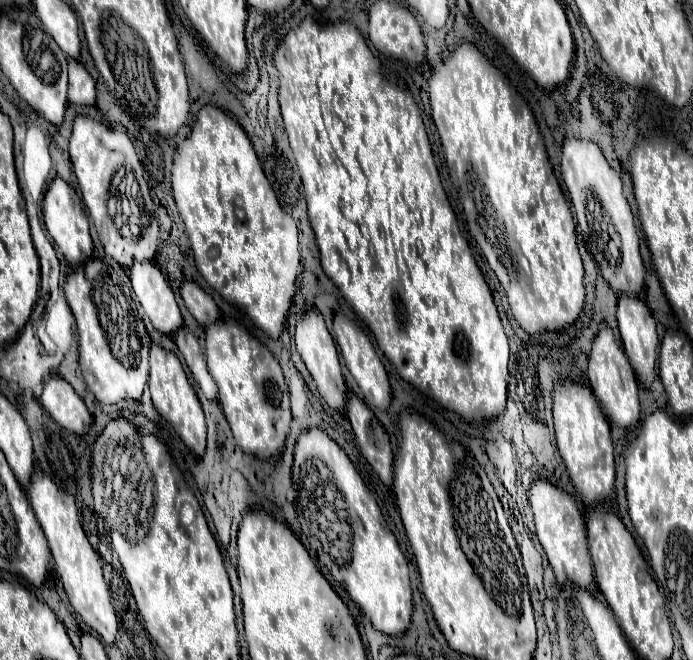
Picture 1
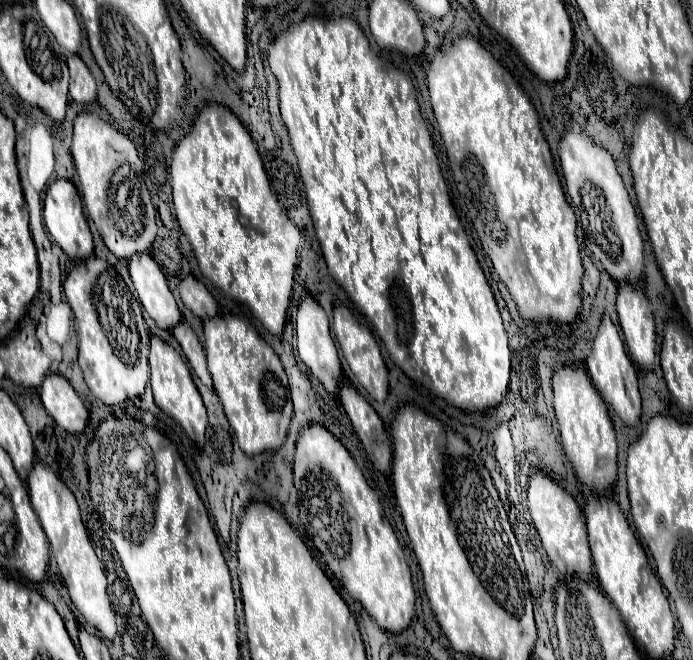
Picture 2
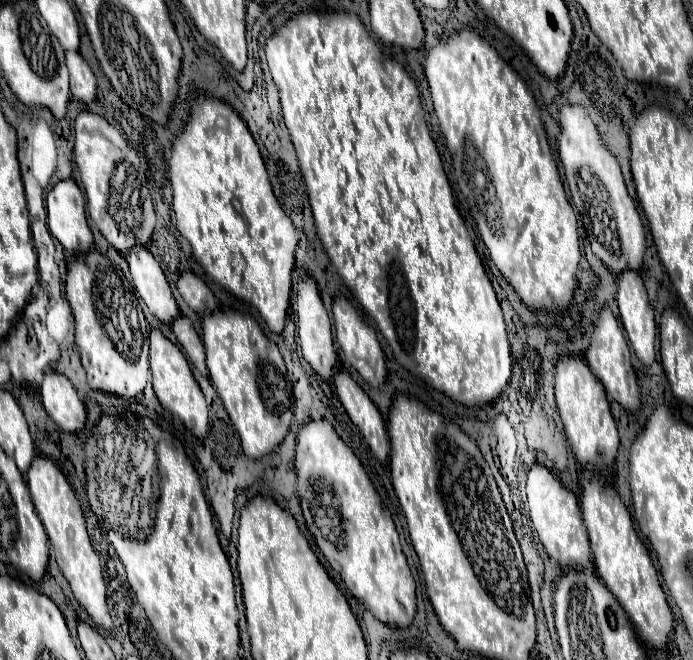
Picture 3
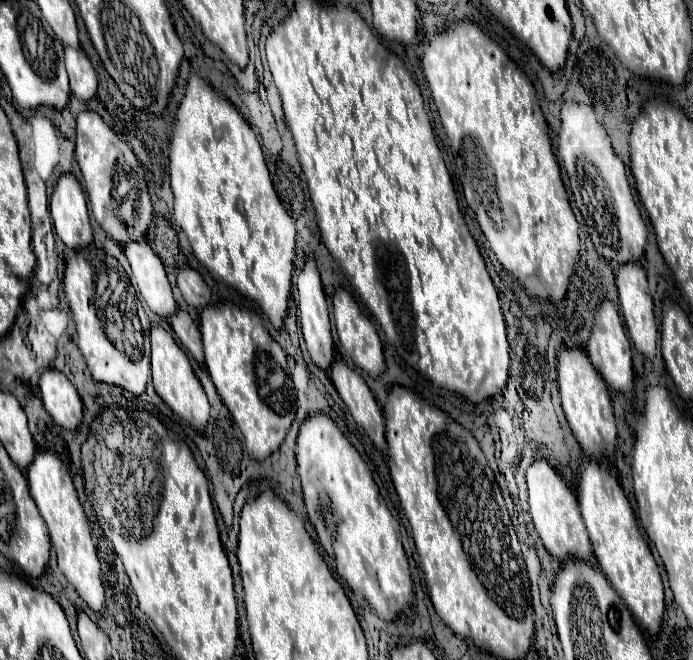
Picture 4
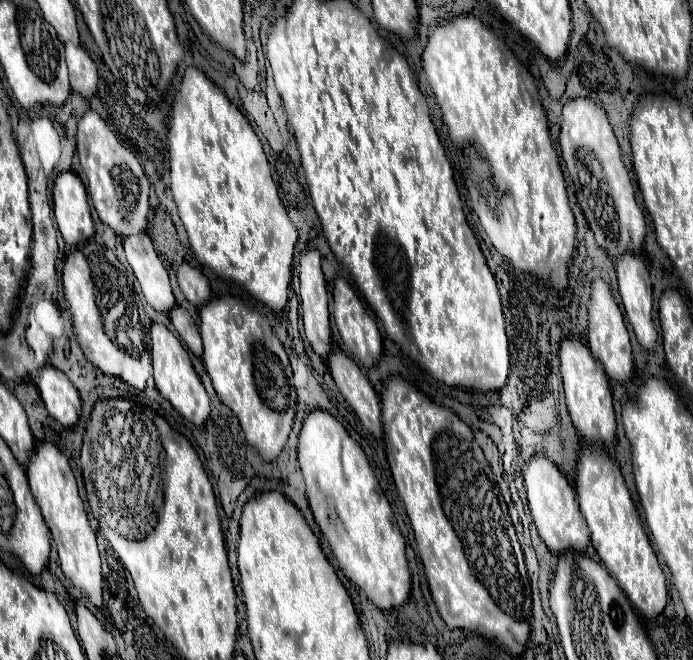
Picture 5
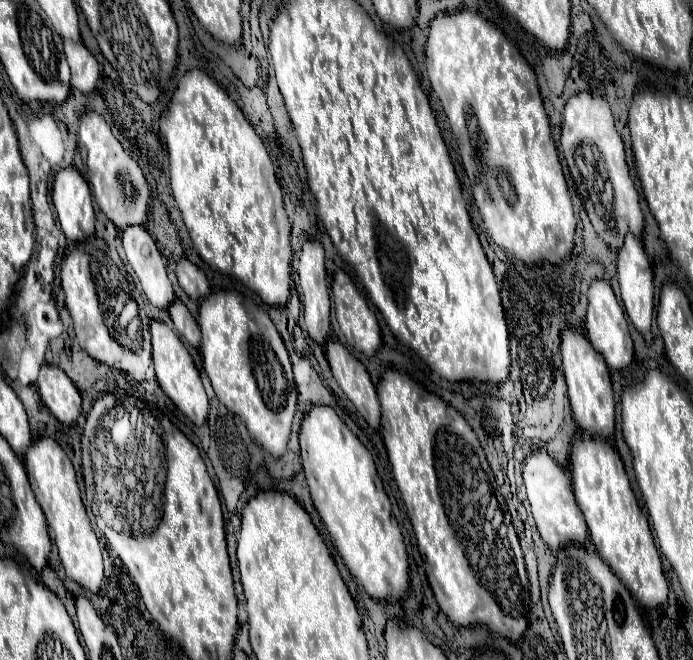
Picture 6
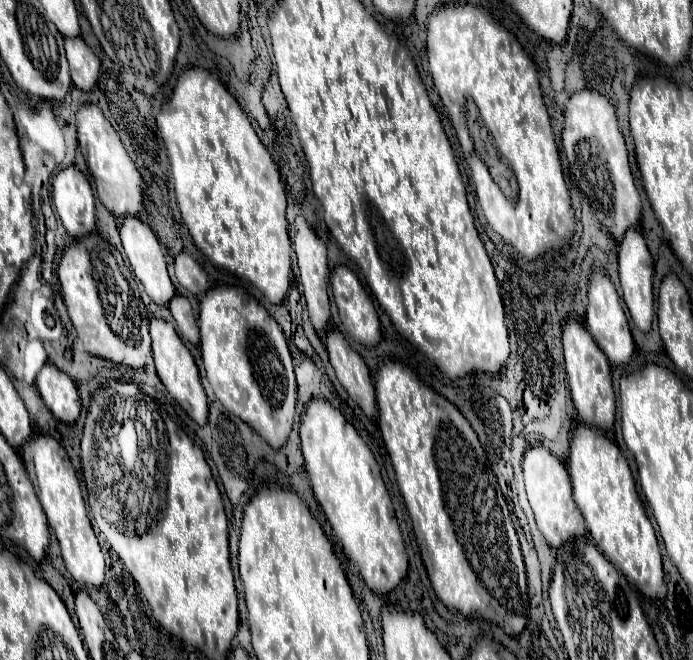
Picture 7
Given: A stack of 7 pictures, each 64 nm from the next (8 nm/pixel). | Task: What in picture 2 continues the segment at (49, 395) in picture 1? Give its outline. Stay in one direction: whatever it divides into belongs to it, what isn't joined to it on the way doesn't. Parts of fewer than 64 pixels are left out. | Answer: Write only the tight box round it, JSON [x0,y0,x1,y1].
[40,374,88,434]

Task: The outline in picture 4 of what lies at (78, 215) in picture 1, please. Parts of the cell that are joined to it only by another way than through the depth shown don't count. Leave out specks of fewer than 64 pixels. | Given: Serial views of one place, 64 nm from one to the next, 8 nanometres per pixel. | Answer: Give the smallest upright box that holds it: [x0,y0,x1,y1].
[50,174,92,248]

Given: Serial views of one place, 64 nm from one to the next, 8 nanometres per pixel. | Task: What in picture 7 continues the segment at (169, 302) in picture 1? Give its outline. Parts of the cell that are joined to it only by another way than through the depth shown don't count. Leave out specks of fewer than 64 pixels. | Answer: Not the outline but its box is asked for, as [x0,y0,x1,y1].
[120,218,176,304]

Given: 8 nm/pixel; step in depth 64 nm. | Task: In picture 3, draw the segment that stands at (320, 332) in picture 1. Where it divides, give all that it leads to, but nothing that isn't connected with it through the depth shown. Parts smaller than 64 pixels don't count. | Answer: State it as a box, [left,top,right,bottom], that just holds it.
[296,276,338,384]

